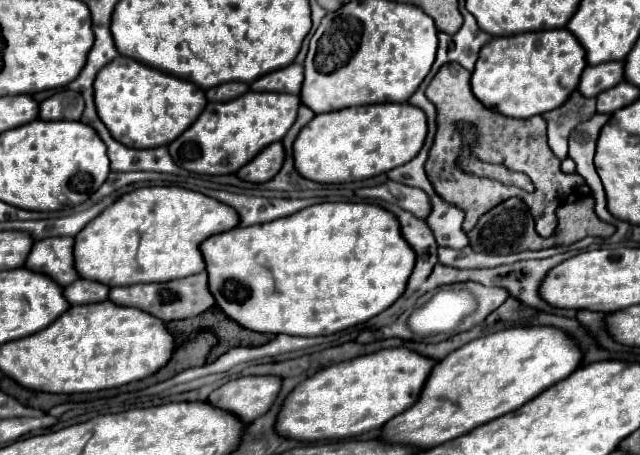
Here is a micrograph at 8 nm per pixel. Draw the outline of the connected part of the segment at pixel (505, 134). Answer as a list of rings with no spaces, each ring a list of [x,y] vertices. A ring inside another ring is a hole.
[[[459,63],[443,65],[439,69],[439,73],[433,77],[433,81],[429,83],[425,95],[437,107],[437,135],[435,135],[435,143],[429,151],[425,171],[429,175],[429,181],[435,187],[435,191],[447,203],[453,203],[465,211],[463,231],[469,233],[477,225],[477,221],[483,213],[487,213],[501,201],[517,195],[529,205],[529,209],[537,221],[537,233],[541,237],[553,235],[553,231],[557,229],[557,215],[555,215],[557,207],[565,203],[565,197],[579,191],[579,187],[583,183],[577,173],[565,175],[561,171],[561,161],[555,155],[551,155],[551,149],[547,145],[545,119],[541,115],[535,115],[529,119],[513,119],[513,117],[487,109],[471,91],[471,73],[465,71],[465,67],[461,67]],[[459,123],[467,123],[467,125],[471,123],[477,129],[475,141],[471,145],[477,159],[481,159],[485,163],[501,163],[507,169],[529,175],[535,185],[535,193],[525,193],[523,189],[503,185],[495,179],[477,177],[477,175],[461,169],[459,157],[463,151],[463,133],[459,129]]]

